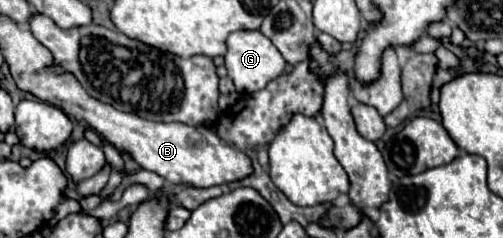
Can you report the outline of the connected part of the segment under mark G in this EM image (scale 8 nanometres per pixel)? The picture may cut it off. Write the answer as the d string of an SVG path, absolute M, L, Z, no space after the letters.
M239 30L239 32L229 34L229 38L227 38L225 66L229 70L229 78L233 80L239 94L253 94L261 88L265 88L267 82L271 82L273 78L283 74L285 64L287 62L281 56L281 52L259 30Z

